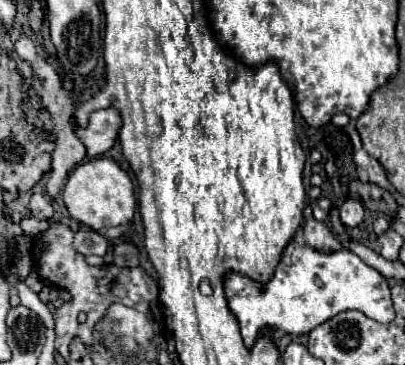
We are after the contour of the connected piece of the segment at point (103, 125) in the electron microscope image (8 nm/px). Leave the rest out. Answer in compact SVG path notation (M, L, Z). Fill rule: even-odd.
M107 108L107 110L93 112L89 116L87 126L79 126L75 116L71 116L69 124L71 124L75 136L87 148L87 156L97 158L115 144L119 130L121 130L121 114L115 108Z

